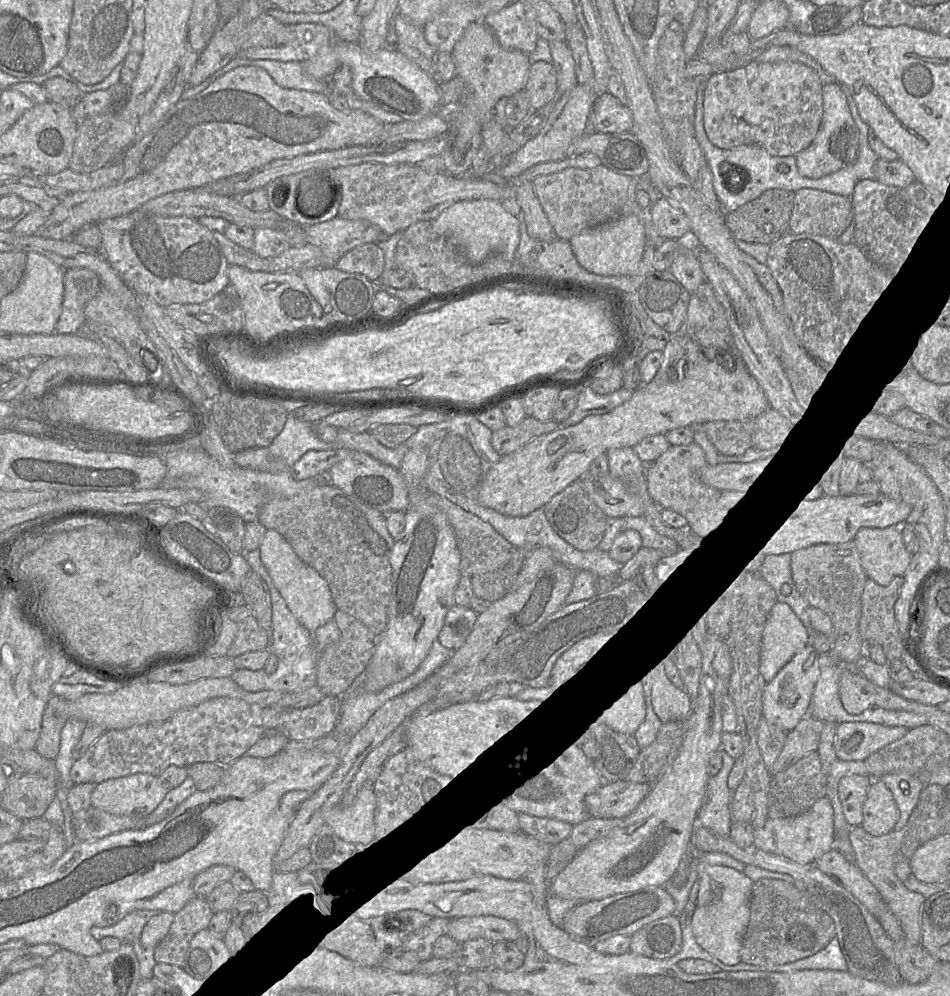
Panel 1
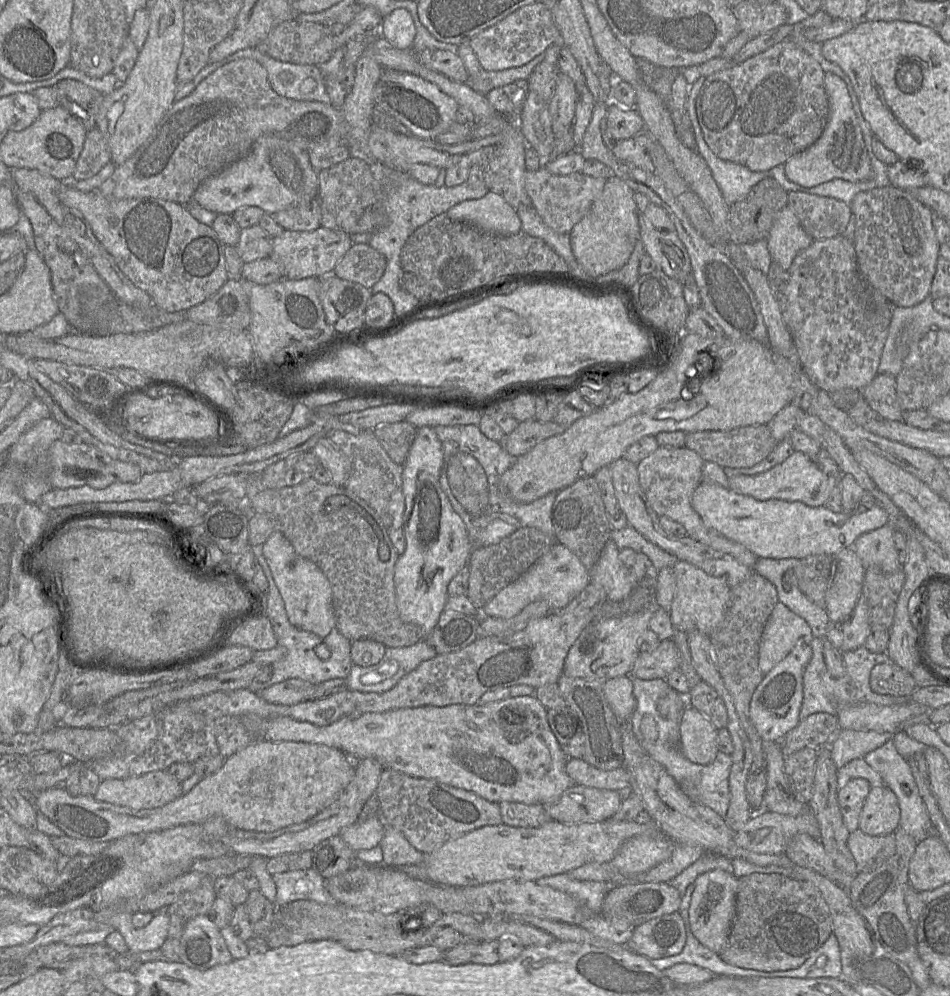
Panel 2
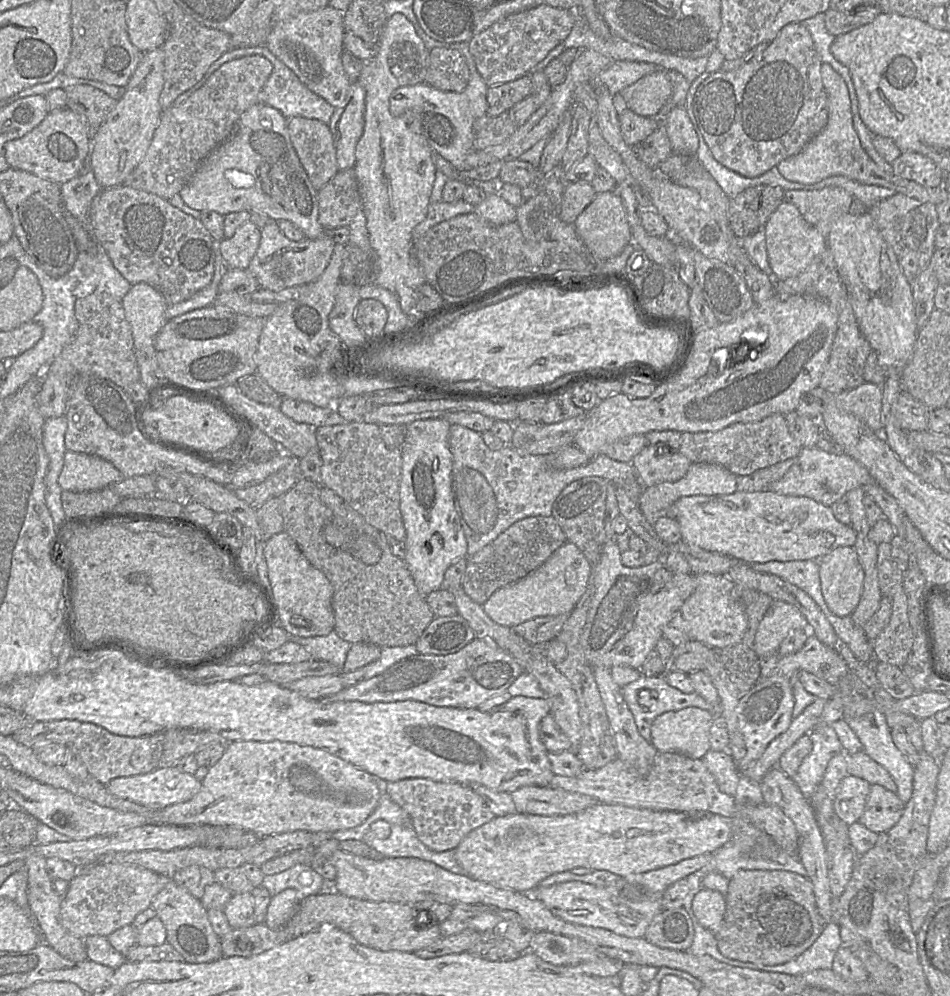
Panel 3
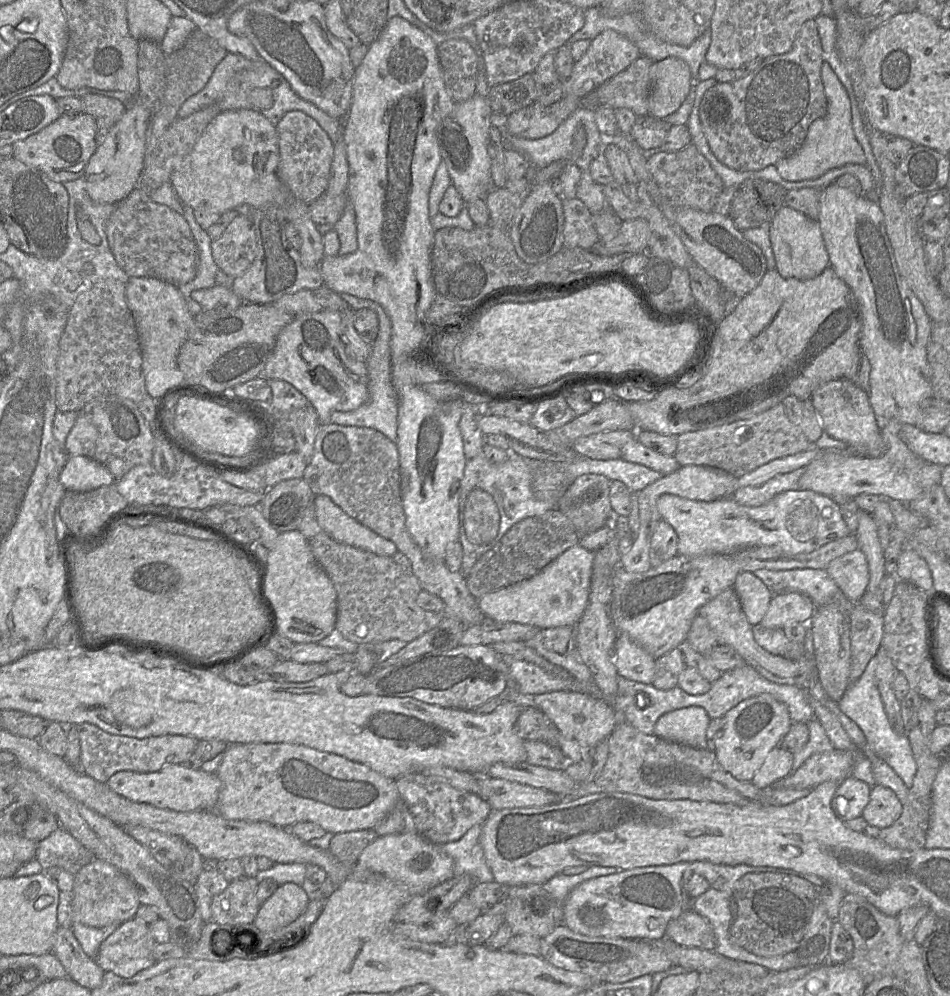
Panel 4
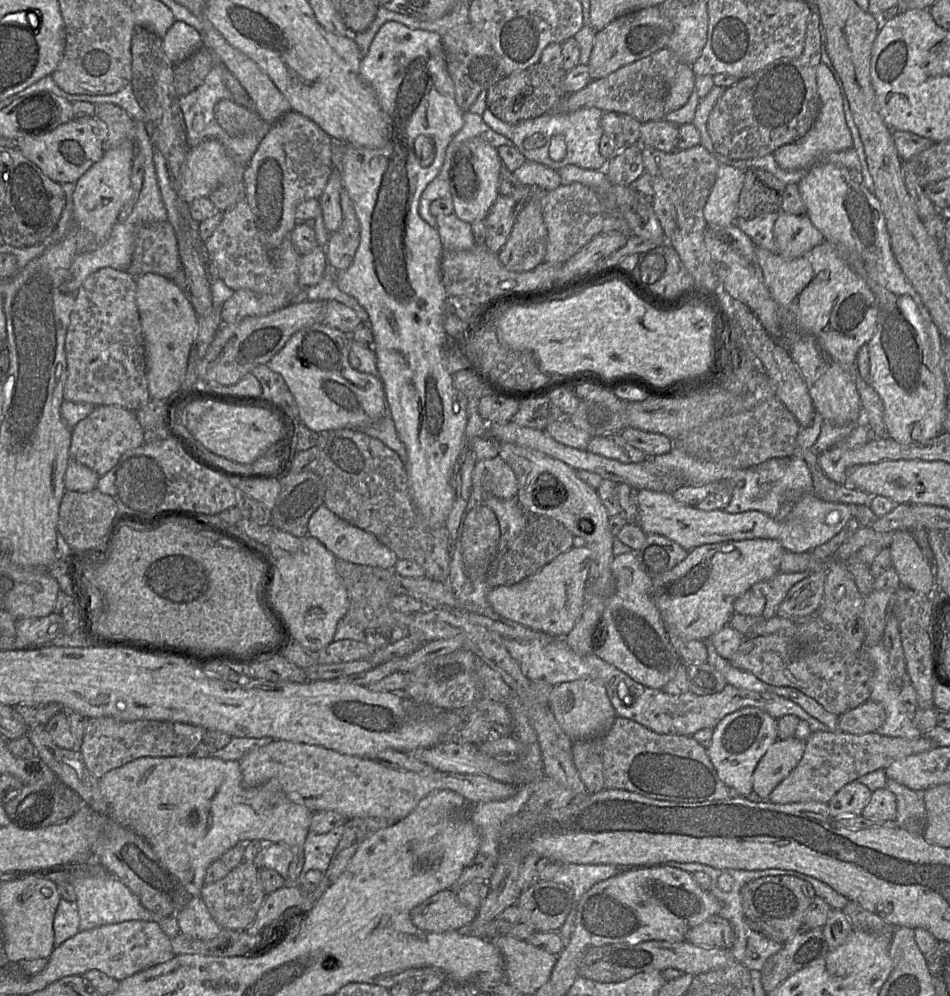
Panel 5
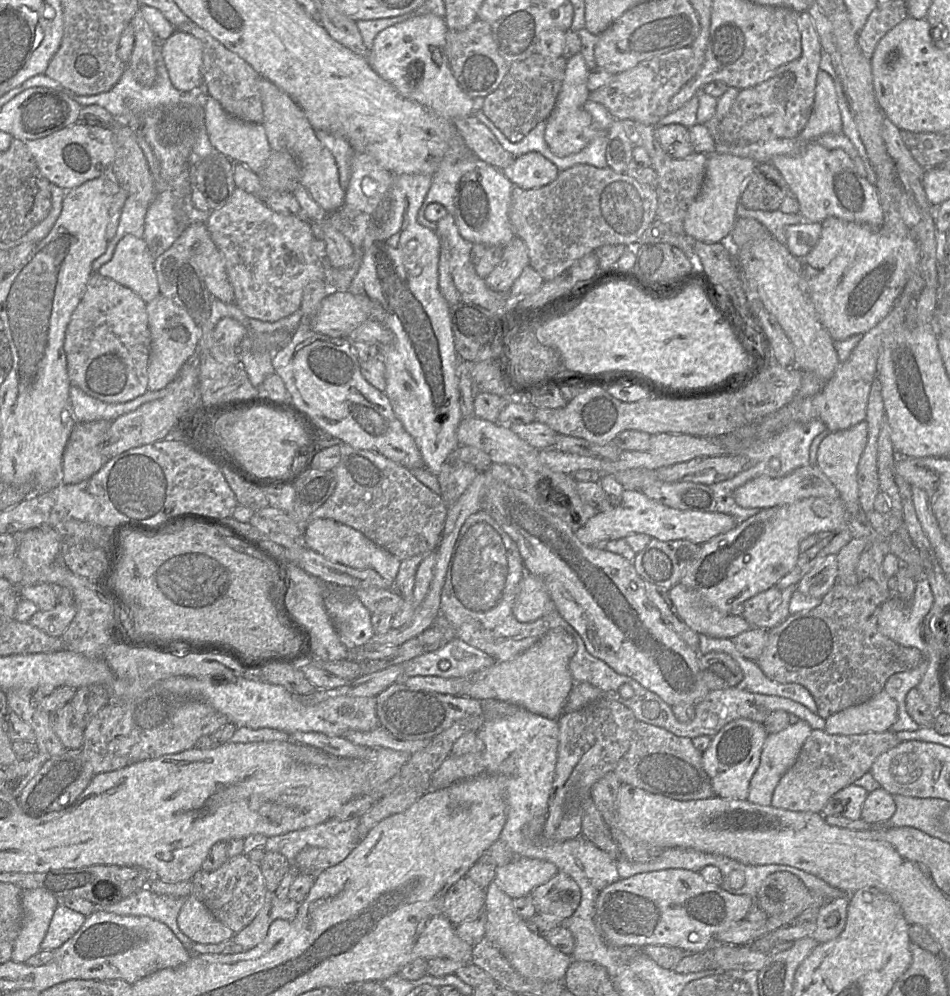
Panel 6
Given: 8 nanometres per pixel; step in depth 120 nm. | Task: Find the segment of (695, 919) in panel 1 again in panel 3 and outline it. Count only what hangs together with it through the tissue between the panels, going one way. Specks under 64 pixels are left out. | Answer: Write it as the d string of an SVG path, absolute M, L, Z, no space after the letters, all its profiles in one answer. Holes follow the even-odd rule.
M701 888L692 901L698 922L714 934L719 930L726 911L726 897L716 890Z

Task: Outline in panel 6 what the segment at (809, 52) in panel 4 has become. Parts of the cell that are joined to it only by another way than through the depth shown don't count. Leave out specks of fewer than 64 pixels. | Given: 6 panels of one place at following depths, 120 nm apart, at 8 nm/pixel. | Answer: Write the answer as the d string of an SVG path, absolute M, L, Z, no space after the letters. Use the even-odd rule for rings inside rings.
M807 11L799 14L797 25L801 34L801 56L777 68L764 82L751 88L740 89L719 124L719 132L724 142L745 145L778 138L797 138L806 126L813 109L822 47L813 19Z

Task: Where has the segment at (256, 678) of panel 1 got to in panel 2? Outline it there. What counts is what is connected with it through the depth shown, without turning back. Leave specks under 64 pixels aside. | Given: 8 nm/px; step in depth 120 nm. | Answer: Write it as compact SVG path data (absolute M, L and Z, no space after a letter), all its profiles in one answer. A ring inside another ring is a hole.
M258 544L251 546L251 549L268 581L266 617L272 624L277 644L286 648L286 655L283 659L272 664L273 673L269 681L265 683L258 683L255 679L253 679L248 689L259 693L267 687L291 678L299 678L314 685L318 685L334 678L347 679L354 665L350 654L352 641L344 637L336 627L334 627L327 636L320 637L312 632L301 630L292 625L287 617L283 599L273 580L271 570L263 555L263 545ZM320 645L325 645L329 651L329 656L325 659L320 658L316 654L316 648Z

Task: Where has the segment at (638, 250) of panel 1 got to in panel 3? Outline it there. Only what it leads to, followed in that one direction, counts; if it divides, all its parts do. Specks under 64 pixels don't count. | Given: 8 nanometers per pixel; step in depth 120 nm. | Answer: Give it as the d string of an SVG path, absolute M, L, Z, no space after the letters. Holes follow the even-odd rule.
M618 191L596 194L593 201L578 216L574 227L588 251L601 259L617 256L625 246L632 242L626 209Z

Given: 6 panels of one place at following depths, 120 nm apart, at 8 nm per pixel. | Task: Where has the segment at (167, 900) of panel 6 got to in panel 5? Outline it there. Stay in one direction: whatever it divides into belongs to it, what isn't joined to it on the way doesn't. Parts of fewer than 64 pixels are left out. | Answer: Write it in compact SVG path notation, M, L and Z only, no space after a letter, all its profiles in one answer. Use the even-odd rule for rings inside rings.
M110 874L75 876L72 880L72 885L77 897L75 904L80 918L80 931L129 920L159 922L161 918L164 918L147 910L136 894Z

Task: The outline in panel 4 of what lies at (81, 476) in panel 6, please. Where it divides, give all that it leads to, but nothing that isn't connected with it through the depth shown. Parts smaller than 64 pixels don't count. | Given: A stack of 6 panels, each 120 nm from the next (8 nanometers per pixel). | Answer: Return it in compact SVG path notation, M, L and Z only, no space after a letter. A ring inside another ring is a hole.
M115 395L99 396L78 411L77 419L66 439L70 455L83 455L103 464L115 480L137 465L151 463L154 449L152 430L137 404Z

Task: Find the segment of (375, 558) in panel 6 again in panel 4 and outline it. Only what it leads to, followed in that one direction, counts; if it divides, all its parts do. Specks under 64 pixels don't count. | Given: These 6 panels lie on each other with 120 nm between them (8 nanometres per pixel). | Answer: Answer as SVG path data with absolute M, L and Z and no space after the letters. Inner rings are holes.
M315 495L313 503L319 526L334 540L379 556L392 557L397 552L394 542L349 516L328 496Z

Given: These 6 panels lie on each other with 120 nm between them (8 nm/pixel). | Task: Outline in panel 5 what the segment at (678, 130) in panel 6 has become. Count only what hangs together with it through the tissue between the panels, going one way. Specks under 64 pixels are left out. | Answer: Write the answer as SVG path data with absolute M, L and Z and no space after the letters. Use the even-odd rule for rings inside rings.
M664 119L643 123L640 126L639 144L666 153L674 152L677 150L678 129L678 125Z

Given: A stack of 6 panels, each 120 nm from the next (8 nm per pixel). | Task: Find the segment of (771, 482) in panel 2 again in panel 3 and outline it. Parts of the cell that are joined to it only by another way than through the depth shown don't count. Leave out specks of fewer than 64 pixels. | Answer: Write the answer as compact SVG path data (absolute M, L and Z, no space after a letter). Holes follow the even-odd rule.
M815 446L802 448L785 475L773 482L768 490L782 495L808 497L825 506L831 506L850 490L865 488L874 483L876 481L869 471L851 456L842 451L825 452Z

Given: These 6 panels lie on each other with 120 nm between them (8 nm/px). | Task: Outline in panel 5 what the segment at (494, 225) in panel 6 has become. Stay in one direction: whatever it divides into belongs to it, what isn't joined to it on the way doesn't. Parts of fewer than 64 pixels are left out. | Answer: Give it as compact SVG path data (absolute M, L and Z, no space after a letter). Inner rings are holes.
M471 138L461 144L450 169L450 191L454 214L461 220L473 223L485 220L490 208L500 195L499 177L502 161L497 150L482 138Z

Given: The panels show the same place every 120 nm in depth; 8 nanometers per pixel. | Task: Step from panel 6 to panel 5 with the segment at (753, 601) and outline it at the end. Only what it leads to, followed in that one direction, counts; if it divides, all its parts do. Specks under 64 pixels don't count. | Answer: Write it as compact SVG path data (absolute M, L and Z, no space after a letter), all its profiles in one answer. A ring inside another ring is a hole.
M808 572L778 573L769 580L758 582L752 586L754 592L759 592L765 599L765 607L761 615L765 620L777 616L779 605L787 596L790 589L810 575Z

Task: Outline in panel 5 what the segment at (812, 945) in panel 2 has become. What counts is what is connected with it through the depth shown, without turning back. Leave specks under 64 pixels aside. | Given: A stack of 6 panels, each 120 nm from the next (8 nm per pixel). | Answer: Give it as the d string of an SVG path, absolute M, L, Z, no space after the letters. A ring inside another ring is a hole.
M765 876L752 880L741 889L742 908L750 927L768 939L787 943L803 926L804 916L816 897L812 885L794 876Z

